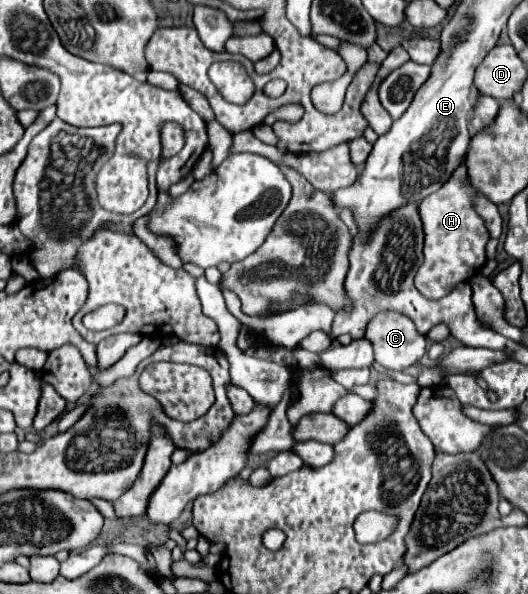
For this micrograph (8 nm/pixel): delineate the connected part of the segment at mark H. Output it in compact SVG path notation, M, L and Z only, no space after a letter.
M464 163L452 173L450 181L418 205L424 223L424 263L416 273L414 285L426 299L446 297L458 283L474 277L486 263L486 241L490 239L484 221L472 207L472 187L466 183Z

